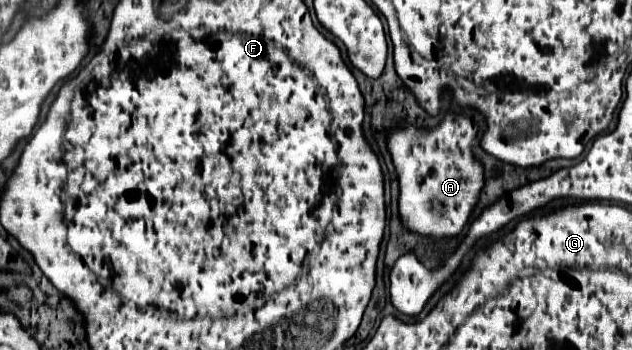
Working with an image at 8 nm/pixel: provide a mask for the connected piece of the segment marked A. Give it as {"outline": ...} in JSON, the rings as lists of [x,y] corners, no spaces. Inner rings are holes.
{"outline":[[[448,113],[444,121],[434,131],[420,131],[412,125],[404,129],[392,129],[388,135],[388,149],[392,153],[392,161],[396,165],[400,177],[400,217],[408,231],[412,233],[428,233],[434,239],[440,237],[454,237],[458,235],[478,201],[478,195],[484,187],[482,179],[482,165],[474,159],[472,141],[476,139],[480,127],[466,115]]]}

